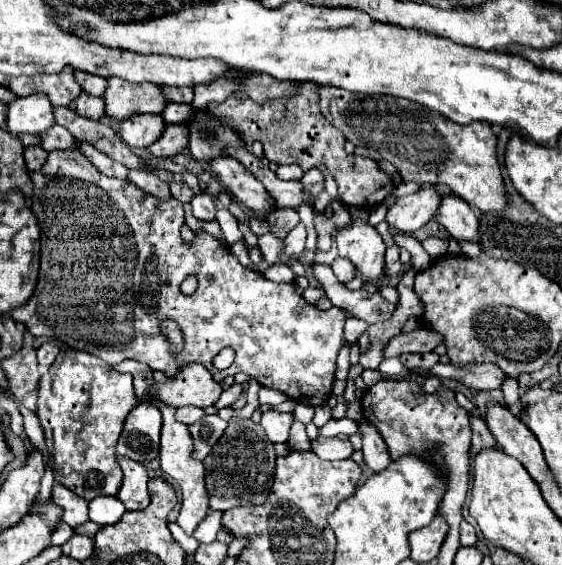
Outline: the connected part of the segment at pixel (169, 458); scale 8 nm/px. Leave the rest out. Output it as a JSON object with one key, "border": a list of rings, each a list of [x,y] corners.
{"border":[[[152,400],[152,404],[162,412],[164,424],[162,424],[162,436],[160,436],[160,466],[162,470],[174,478],[180,484],[182,490],[182,510],[178,516],[178,524],[186,534],[192,534],[194,528],[208,516],[210,508],[208,508],[208,494],[204,492],[204,464],[200,460],[192,458],[192,438],[188,432],[188,426],[180,424],[174,418],[174,408],[166,406],[160,400]]]}

